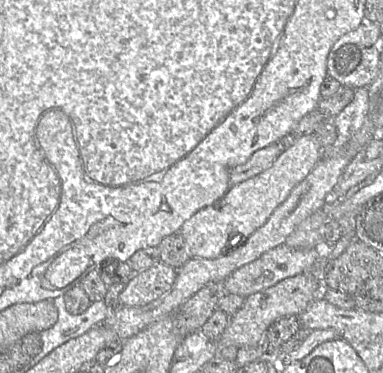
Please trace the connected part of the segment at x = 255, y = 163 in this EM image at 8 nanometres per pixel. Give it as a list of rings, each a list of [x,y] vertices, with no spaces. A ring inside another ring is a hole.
[[[276,142],[255,151],[247,162],[230,171],[230,185],[237,185],[267,169],[285,148],[284,142]]]

